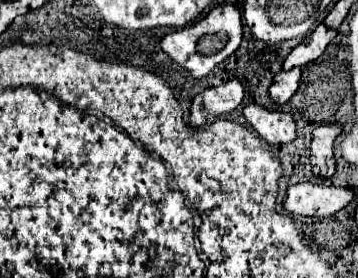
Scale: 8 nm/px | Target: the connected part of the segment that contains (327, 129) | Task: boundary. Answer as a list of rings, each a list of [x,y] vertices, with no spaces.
[[[329,123],[321,125],[313,131],[313,141],[311,141],[311,165],[313,165],[313,175],[331,179],[337,169],[335,153],[333,153],[333,143],[337,135],[341,135],[341,125]]]

